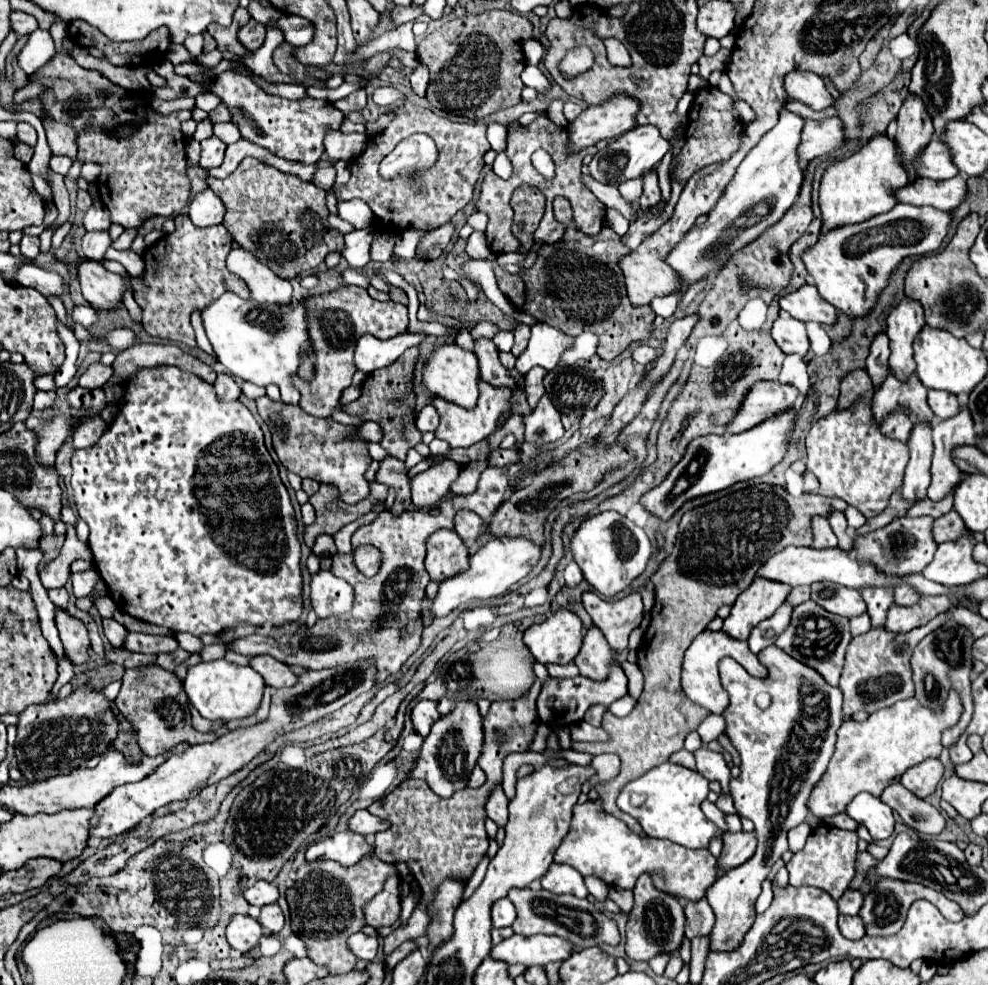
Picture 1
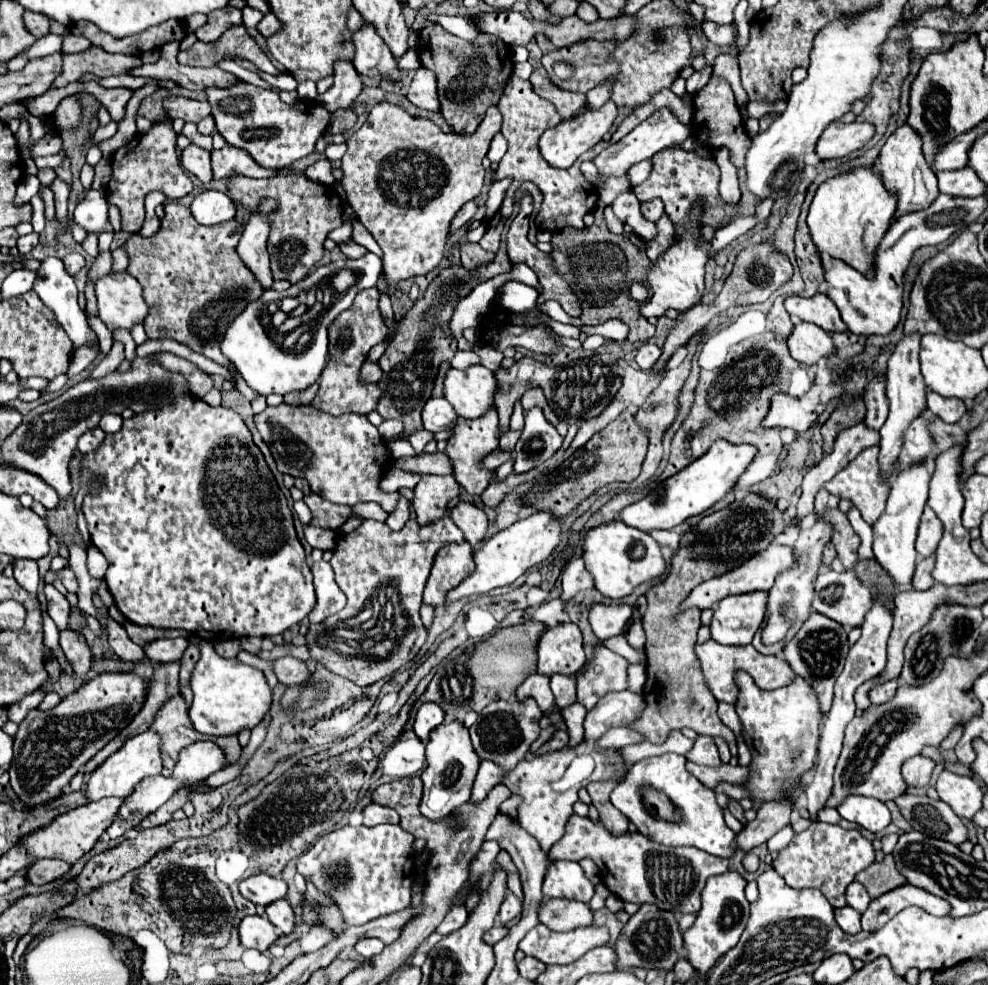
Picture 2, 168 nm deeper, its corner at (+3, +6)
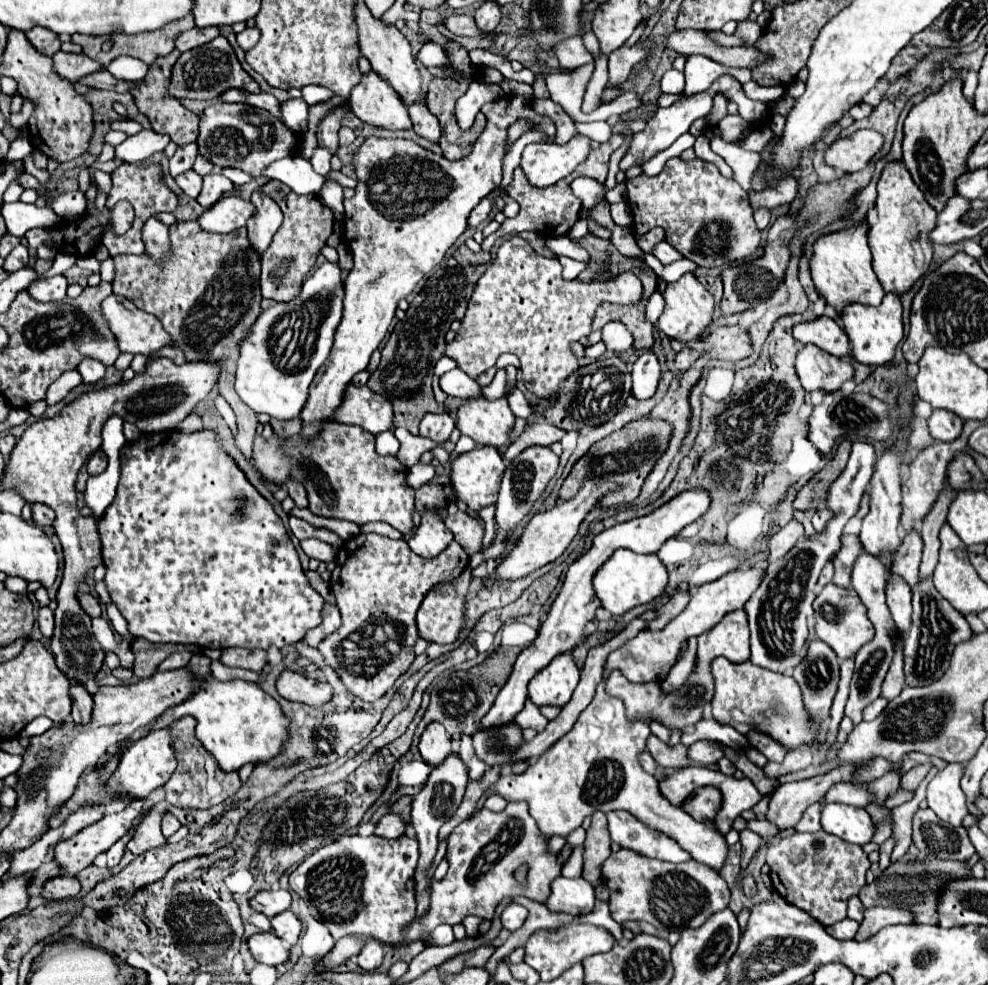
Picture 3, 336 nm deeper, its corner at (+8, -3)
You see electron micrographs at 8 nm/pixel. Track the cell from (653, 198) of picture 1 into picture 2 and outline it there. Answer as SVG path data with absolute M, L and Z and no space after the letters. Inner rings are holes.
M654 199L654 201L648 201L648 203L642 203L642 215L644 215L648 221L656 223L656 221L664 215L664 205L662 205L662 201L660 201L660 199Z

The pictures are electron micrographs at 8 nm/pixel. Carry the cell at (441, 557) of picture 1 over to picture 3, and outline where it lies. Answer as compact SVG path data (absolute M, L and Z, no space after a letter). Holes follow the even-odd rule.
M467 566L457 578L449 582L441 582L427 592L417 612L417 628L419 628L421 638L429 642L437 642L437 644L449 644L457 638L459 630L463 628L463 604L469 590L469 582L471 582L471 568Z

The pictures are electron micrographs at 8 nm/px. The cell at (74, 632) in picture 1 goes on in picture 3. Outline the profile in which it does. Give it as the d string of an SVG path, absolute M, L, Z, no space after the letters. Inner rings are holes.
M71 682L71 702L73 702L73 720L75 722L89 722L91 718L91 708L93 708L93 700L91 700L91 694L85 690L83 684L79 682Z

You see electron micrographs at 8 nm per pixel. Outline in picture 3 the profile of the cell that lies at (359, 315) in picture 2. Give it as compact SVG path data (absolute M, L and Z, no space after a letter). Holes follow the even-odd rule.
M353 382L345 390L345 398L341 406L333 414L333 422L355 424L371 434L379 434L383 430L391 430L391 414L393 406L387 398L379 396L373 390L359 390Z

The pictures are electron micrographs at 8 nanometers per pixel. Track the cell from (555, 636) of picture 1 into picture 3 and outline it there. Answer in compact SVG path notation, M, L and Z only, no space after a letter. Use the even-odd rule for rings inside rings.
M571 652L559 654L557 658L551 660L549 666L541 668L529 682L529 698L537 706L565 706L571 696L575 686L579 684L581 670L575 664Z

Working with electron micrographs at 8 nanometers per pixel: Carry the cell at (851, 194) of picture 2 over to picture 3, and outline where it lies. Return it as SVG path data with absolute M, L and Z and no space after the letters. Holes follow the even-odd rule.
M861 220L853 224L851 228L823 234L813 244L813 258L811 258L811 278L815 282L817 292L829 300L829 304L841 312L845 304L851 300L861 304L877 306L881 304L881 298L885 296L885 290L873 270L873 254L867 244L867 220Z

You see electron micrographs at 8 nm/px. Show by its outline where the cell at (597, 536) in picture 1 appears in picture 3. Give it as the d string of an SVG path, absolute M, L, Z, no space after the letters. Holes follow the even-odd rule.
M617 548L611 558L593 576L593 590L601 606L611 614L625 614L633 606L641 606L663 594L667 586L667 570L657 554L635 554L627 548Z

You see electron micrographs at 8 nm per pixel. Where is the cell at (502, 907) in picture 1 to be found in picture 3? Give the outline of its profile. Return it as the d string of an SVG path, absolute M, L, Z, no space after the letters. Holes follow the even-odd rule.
M509 904L509 906L503 910L503 914L501 914L501 924L503 924L503 928L515 932L517 928L523 926L525 918L527 918L527 910L525 910L523 906L519 906L519 904Z

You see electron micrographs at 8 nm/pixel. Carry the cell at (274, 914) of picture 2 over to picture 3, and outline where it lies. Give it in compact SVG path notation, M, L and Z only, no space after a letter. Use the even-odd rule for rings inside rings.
M285 910L283 914L277 914L275 918L271 918L271 926L273 926L273 932L291 946L297 942L297 936L301 932L301 922L291 910Z

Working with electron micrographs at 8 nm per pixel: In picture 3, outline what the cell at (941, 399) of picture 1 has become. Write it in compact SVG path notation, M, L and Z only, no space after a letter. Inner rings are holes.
M933 410L931 418L929 418L931 436L941 442L955 440L961 434L961 428L963 428L963 420L957 418L957 414L953 414L949 410Z

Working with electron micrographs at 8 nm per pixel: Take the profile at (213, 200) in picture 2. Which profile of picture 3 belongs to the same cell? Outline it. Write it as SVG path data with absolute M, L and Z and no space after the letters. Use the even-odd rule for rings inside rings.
M229 196L229 198L219 200L213 208L205 210L197 218L197 224L203 230L223 234L223 232L231 232L235 228L245 226L245 222L251 214L253 214L253 204L251 202L245 202L237 196Z

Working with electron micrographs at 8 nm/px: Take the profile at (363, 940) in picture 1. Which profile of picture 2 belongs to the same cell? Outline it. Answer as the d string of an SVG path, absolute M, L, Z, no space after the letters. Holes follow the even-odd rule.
M362 939L356 943L356 951L364 957L364 959L372 959L376 957L378 953L382 953L386 945L380 941L380 939Z

